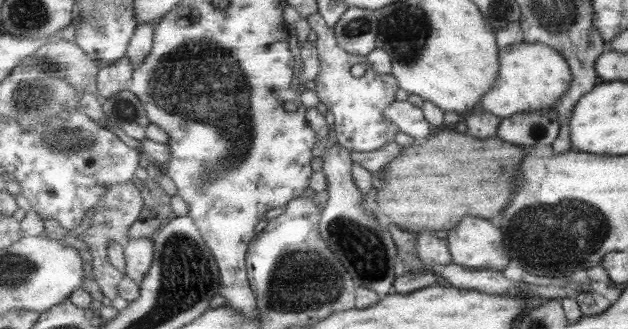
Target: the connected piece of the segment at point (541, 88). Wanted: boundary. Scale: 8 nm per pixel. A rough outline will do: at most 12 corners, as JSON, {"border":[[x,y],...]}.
{"border":[[552,46],[499,49],[483,109],[504,119],[553,108],[572,75]]}

